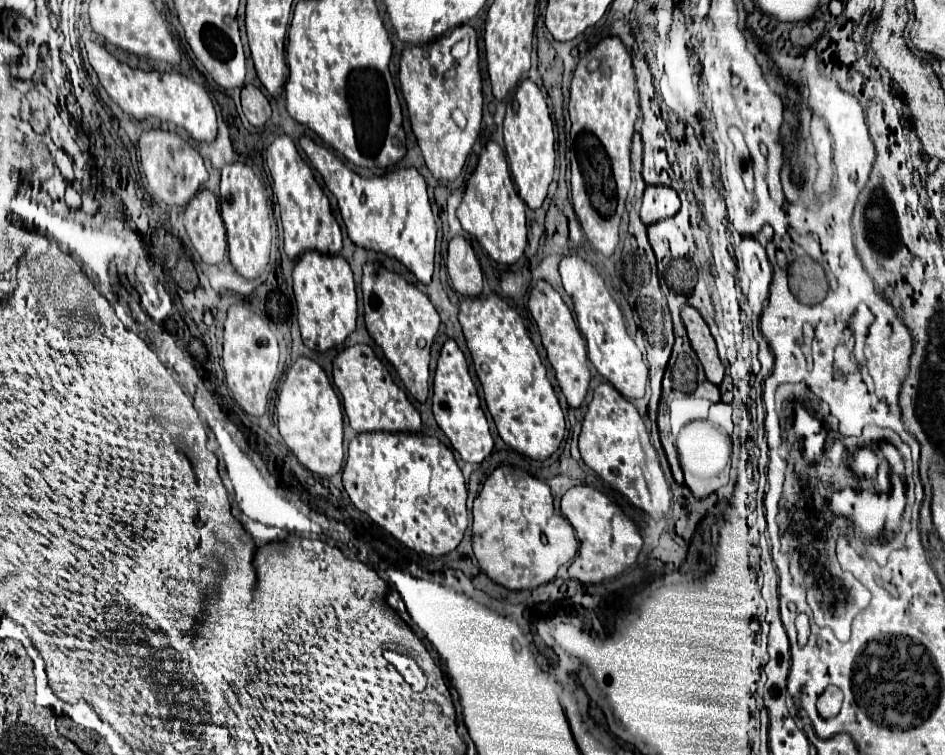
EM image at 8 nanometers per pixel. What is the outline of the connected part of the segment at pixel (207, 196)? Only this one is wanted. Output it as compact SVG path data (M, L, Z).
M202 189L186 205L184 225L194 249L208 265L218 265L226 255L226 227L212 191Z

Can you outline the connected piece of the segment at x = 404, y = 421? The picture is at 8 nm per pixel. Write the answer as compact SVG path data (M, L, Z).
M368 345L346 347L336 359L332 369L334 383L342 395L344 411L350 419L350 427L356 433L364 431L390 431L390 433L420 433L422 419L406 393L392 381L384 363L374 355Z

